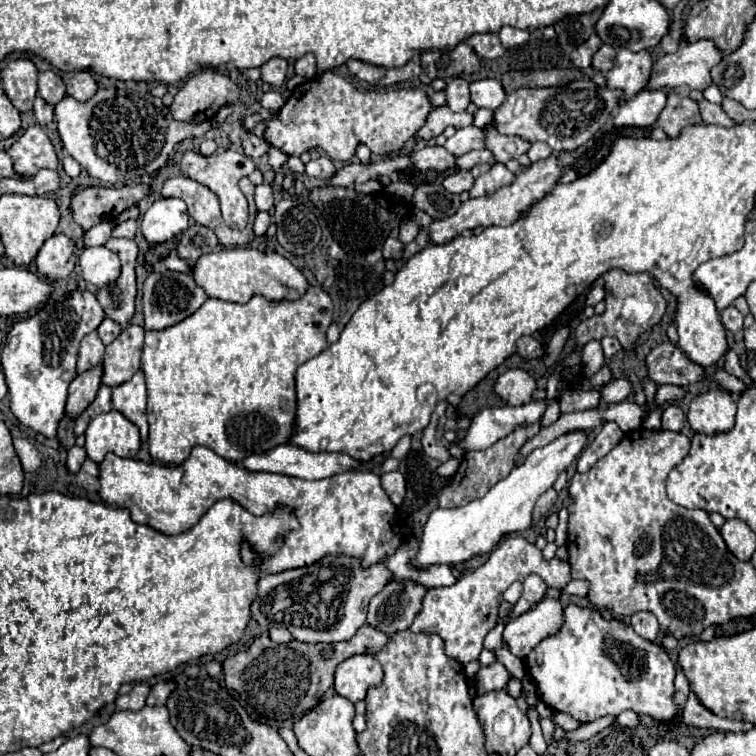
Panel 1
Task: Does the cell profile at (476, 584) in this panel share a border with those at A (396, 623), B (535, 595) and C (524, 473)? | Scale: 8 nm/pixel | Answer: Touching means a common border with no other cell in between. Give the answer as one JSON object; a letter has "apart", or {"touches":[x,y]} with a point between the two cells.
{"A":{"touches":[420,609]},"B":{"touches":[540,577]},"C":{"touches":[503,538]}}

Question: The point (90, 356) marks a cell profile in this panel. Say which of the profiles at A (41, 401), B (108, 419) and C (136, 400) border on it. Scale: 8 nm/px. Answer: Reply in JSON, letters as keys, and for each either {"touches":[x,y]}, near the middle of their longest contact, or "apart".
{"A":{"touches":[78,349]},"B":"apart","C":"apart"}

